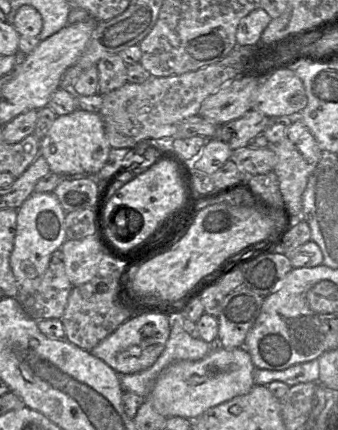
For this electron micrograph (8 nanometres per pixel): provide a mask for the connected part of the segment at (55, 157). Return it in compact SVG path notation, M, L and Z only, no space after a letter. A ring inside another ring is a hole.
M81 109L57 116L39 146L40 155L46 159L50 171L65 176L95 176L106 164L111 150L101 116Z

